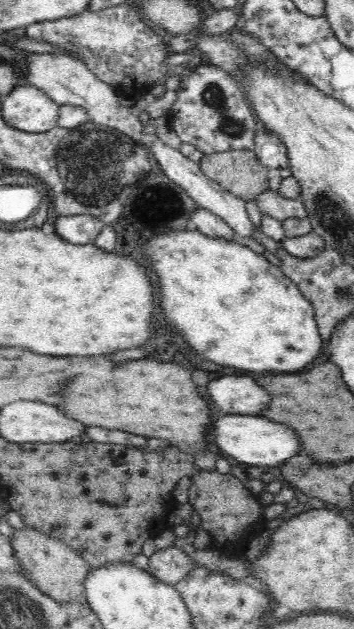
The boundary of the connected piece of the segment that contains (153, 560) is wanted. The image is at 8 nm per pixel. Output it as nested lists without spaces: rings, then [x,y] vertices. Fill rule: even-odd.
[[[174,546],[157,549],[148,559],[148,571],[159,581],[175,585],[185,579],[193,569],[201,567],[188,552]]]

